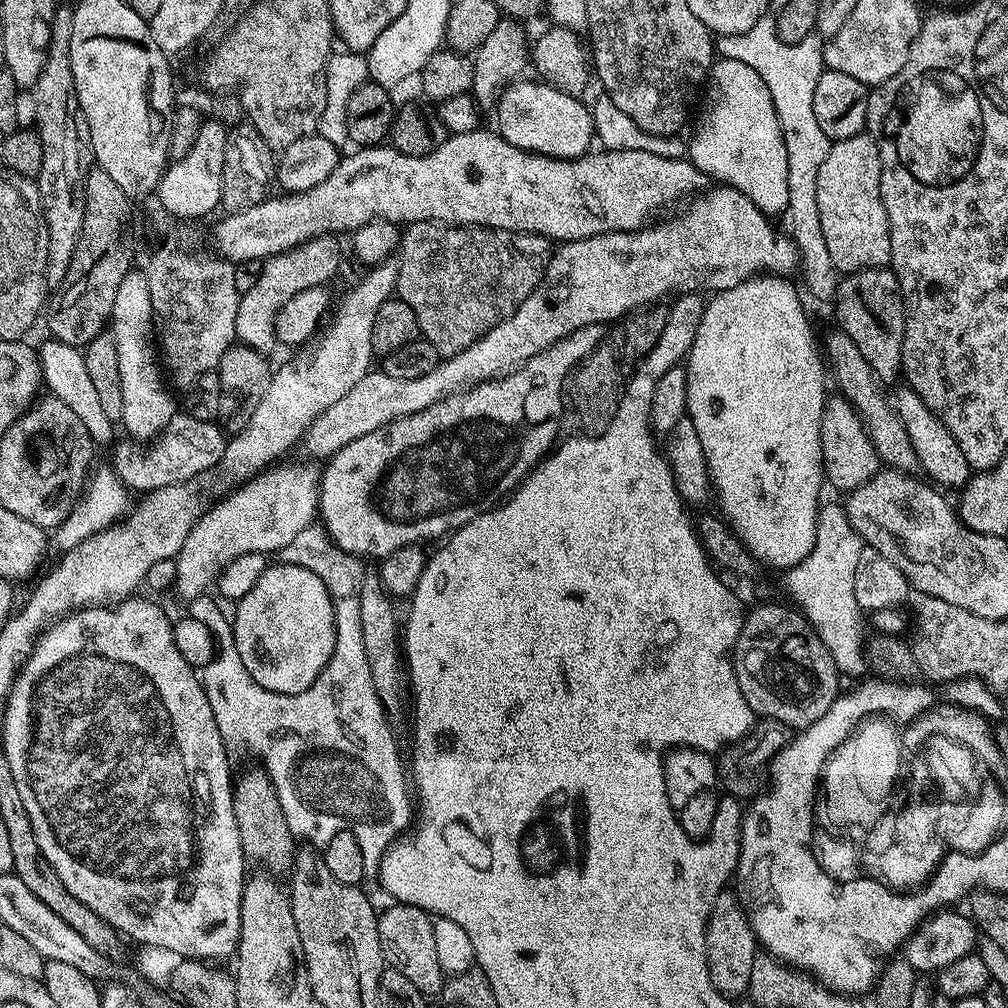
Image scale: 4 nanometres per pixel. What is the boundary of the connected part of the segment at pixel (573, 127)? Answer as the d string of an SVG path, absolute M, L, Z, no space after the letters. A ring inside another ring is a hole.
M520 80L508 85L495 106L495 131L510 146L520 148L524 152L536 152L539 156L552 156L555 160L577 160L593 147L596 131L592 121L592 109L578 96L572 96L561 88L554 88L547 82L536 80Z

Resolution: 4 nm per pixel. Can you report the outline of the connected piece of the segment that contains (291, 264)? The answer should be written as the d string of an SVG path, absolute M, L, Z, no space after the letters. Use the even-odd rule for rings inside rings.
M335 235L319 236L288 252L269 256L261 263L258 282L243 292L238 302L236 340L241 345L263 354L268 354L272 347L277 347L276 319L280 311L296 294L302 294L302 290L327 285L327 280L339 270L340 244L336 240L339 239Z

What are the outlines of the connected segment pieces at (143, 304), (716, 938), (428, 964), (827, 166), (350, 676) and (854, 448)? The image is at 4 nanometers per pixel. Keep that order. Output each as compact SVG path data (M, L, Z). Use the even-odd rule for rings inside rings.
M133 270L122 278L118 285L118 294L114 297L114 310L110 321L110 332L118 346L118 374L122 378L122 427L129 432L136 442L148 442L173 423L172 415L176 412L176 404L170 393L164 389L165 377L158 363L158 352L154 347L154 325L152 323L152 307L150 306L150 282L144 270Z
M735 891L716 893L714 910L710 910L706 929L706 958L710 970L710 982L720 993L729 998L743 997L750 986L750 970L754 970L754 958L758 954L758 941L741 897Z
M389 903L389 908L379 913L376 925L380 935L380 949L391 967L400 971L420 992L421 997L439 997L445 982L444 971L438 966L438 953L434 951L434 920L418 906Z
M861 134L833 143L818 170L818 218L822 218L826 251L837 273L891 265L890 226L882 202L880 151L875 135Z
M344 628L344 632L336 632L330 662L302 694L274 694L258 686L258 682L248 676L246 666L242 666L236 639L231 634L224 634L221 640L219 637L218 651L199 677L225 745L233 749L245 748L264 759L263 771L276 785L278 802L282 802L282 814L297 841L307 842L311 847L322 850L330 838L334 838L334 834L349 832L358 838L358 846L362 846L365 869L379 869L384 853L397 843L399 836L396 835L407 826L408 819L409 824L413 819L414 808L408 805L410 784L404 781L406 766L400 762L397 733L388 724L382 702L371 681L362 628Z
M833 395L824 405L822 414L822 430L820 445L824 459L824 479L832 484L841 494L847 494L870 482L877 472L881 471L880 456L874 450L874 442L864 429L862 418L854 410L854 406L843 396Z

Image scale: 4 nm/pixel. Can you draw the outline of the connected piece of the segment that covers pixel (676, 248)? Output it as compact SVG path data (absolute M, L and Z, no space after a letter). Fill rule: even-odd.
M712 186L703 194L691 201L688 212L668 220L665 224L653 223L638 232L607 232L581 240L569 240L561 243L560 248L551 253L544 270L544 279L531 294L522 302L515 314L494 326L485 336L471 344L465 352L456 356L441 359L430 374L422 378L390 378L382 370L370 370L346 393L346 398L334 402L326 414L322 414L306 430L302 441L302 449L308 456L319 462L327 461L335 452L342 450L350 442L362 438L366 434L374 434L374 430L384 428L388 424L400 420L403 416L418 414L439 400L454 396L458 392L467 392L487 380L500 380L518 371L527 360L534 358L542 350L554 346L562 338L566 338L574 330L587 324L607 325L608 320L619 321L629 314L643 310L649 306L659 305L667 296L677 294L715 294L725 292L753 276L775 274L785 278L791 277L800 264L800 251L796 248L791 235L776 236L772 229L773 221L746 194L739 192L735 186Z

